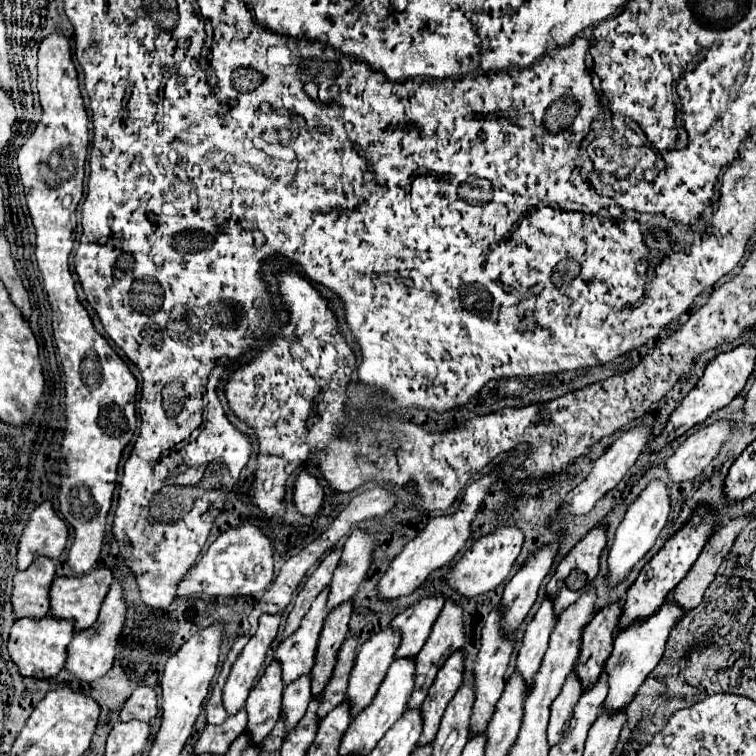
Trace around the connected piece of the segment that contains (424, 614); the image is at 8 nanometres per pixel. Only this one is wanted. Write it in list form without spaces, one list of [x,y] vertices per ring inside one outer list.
[[[426,595],[392,619],[390,625],[402,633],[402,645],[398,647],[396,657],[414,657],[424,647],[442,605],[442,595]]]

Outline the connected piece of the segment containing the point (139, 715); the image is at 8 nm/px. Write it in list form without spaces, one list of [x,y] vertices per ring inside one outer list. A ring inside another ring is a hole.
[[[140,685],[130,695],[130,699],[124,703],[124,707],[120,711],[120,719],[122,721],[130,721],[130,719],[150,721],[156,717],[156,713],[158,713],[156,689],[152,685]]]

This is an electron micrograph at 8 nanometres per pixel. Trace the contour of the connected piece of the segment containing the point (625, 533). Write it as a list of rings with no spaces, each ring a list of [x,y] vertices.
[[[654,479],[638,495],[638,499],[632,501],[632,505],[628,507],[628,511],[624,515],[624,521],[620,523],[620,527],[616,531],[614,545],[612,545],[610,555],[608,555],[608,569],[610,569],[608,583],[610,585],[616,585],[618,581],[622,581],[628,575],[628,571],[636,565],[636,561],[640,561],[650,551],[650,547],[654,545],[658,533],[666,525],[668,513],[670,513],[670,491],[668,491],[668,485],[664,481],[660,481],[660,479]]]

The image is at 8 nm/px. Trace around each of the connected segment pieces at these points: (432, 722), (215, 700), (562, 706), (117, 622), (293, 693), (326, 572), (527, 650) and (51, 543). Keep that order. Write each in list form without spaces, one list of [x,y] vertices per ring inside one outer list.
[[[458,649],[448,657],[444,667],[438,671],[436,681],[432,683],[428,697],[422,703],[422,715],[426,717],[426,725],[422,731],[422,745],[436,737],[440,719],[448,703],[452,701],[456,689],[462,685],[462,681],[464,681],[464,649]]]
[[[224,661],[222,673],[220,673],[220,677],[218,677],[214,689],[212,689],[212,697],[210,697],[208,703],[206,703],[208,723],[218,725],[218,723],[224,723],[224,721],[228,719],[228,713],[226,713],[226,709],[224,709],[224,705],[222,705],[222,689],[224,689],[224,683],[226,683],[226,679],[228,679],[228,673],[230,673],[232,663],[234,663],[234,661]]]
[[[570,673],[564,681],[560,695],[554,699],[554,703],[550,707],[550,725],[548,725],[550,745],[554,745],[554,743],[558,743],[558,739],[562,739],[562,733],[566,731],[566,725],[572,717],[574,705],[580,695],[582,695],[582,683],[578,681],[578,675]]]
[[[114,579],[110,585],[110,591],[106,595],[106,601],[102,603],[100,609],[100,617],[98,621],[84,631],[78,631],[74,635],[74,639],[68,645],[68,659],[66,659],[66,669],[82,683],[92,683],[96,679],[100,679],[114,663],[114,653],[116,653],[116,645],[120,641],[120,633],[126,621],[126,599],[124,599],[124,587],[122,587],[122,579]]]
[[[310,673],[300,675],[296,681],[286,685],[282,713],[286,715],[286,727],[294,729],[294,725],[304,717],[310,703]]]
[[[334,549],[320,565],[318,569],[308,577],[308,581],[304,583],[302,591],[298,593],[296,597],[296,603],[288,615],[288,621],[286,621],[286,629],[284,629],[284,635],[292,635],[298,627],[300,627],[300,621],[302,617],[306,615],[306,611],[310,609],[312,601],[318,597],[318,593],[332,581],[332,575],[334,575],[334,569],[338,567],[338,561],[342,557],[342,549]]]
[[[546,597],[534,615],[534,619],[528,623],[522,647],[518,651],[518,663],[516,671],[522,673],[524,681],[530,685],[534,681],[534,675],[540,669],[542,657],[548,649],[548,639],[554,631],[554,625],[558,623],[558,615],[554,613],[554,599]]]
[[[52,501],[40,503],[22,533],[18,545],[18,569],[24,571],[38,555],[60,559],[68,543],[68,525],[58,517]]]

